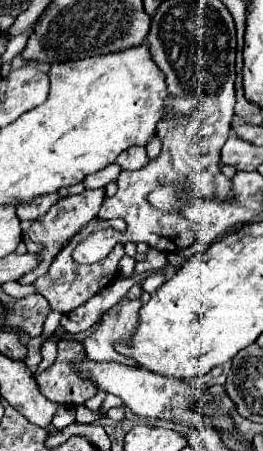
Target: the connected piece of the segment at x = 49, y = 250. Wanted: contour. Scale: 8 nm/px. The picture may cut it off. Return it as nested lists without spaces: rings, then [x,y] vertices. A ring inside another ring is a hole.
[[[104,188],[88,190],[88,192],[78,194],[78,196],[70,196],[70,198],[60,198],[42,218],[22,222],[22,240],[26,242],[28,252],[42,252],[42,260],[40,260],[38,268],[34,268],[30,274],[24,274],[24,276],[20,278],[20,284],[32,284],[36,278],[40,278],[42,274],[46,274],[50,262],[52,262],[54,256],[62,250],[62,246],[64,246],[82,226],[86,226],[86,224],[98,214],[98,210],[100,210],[104,198],[106,198],[106,190],[104,190]]]

